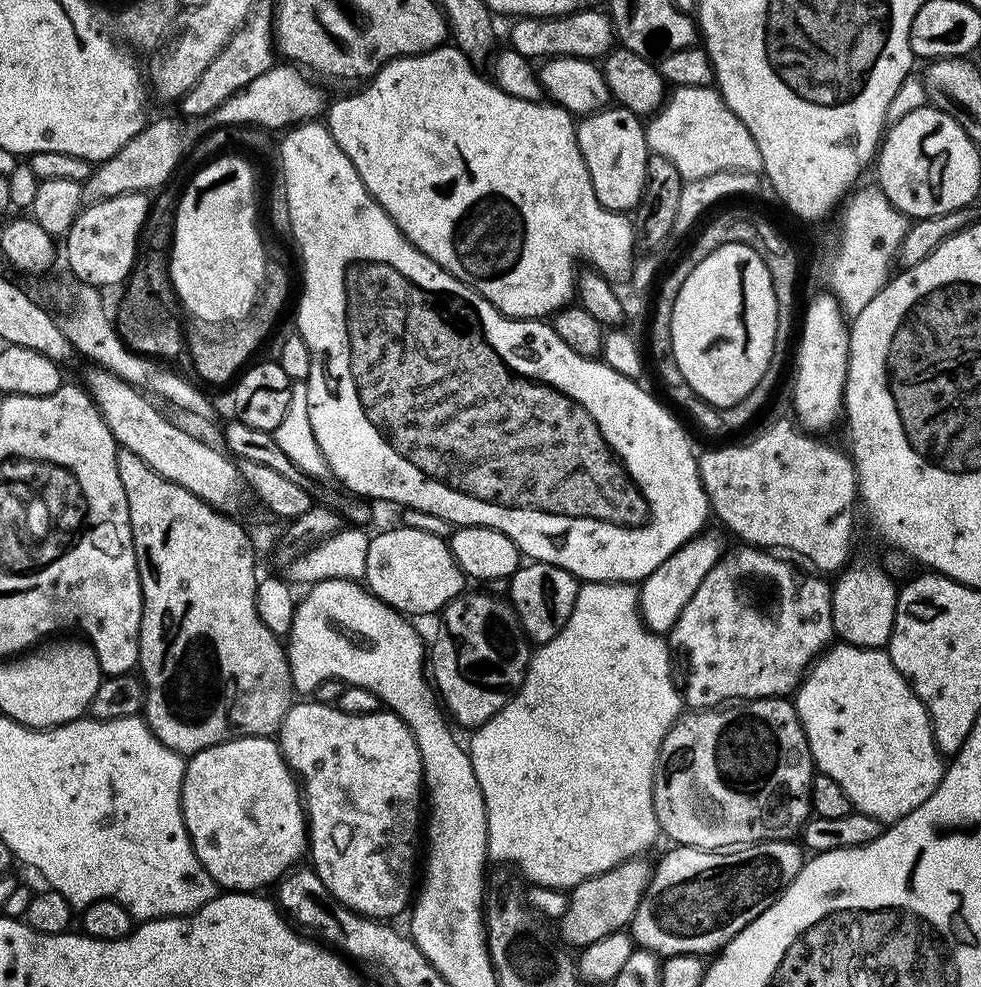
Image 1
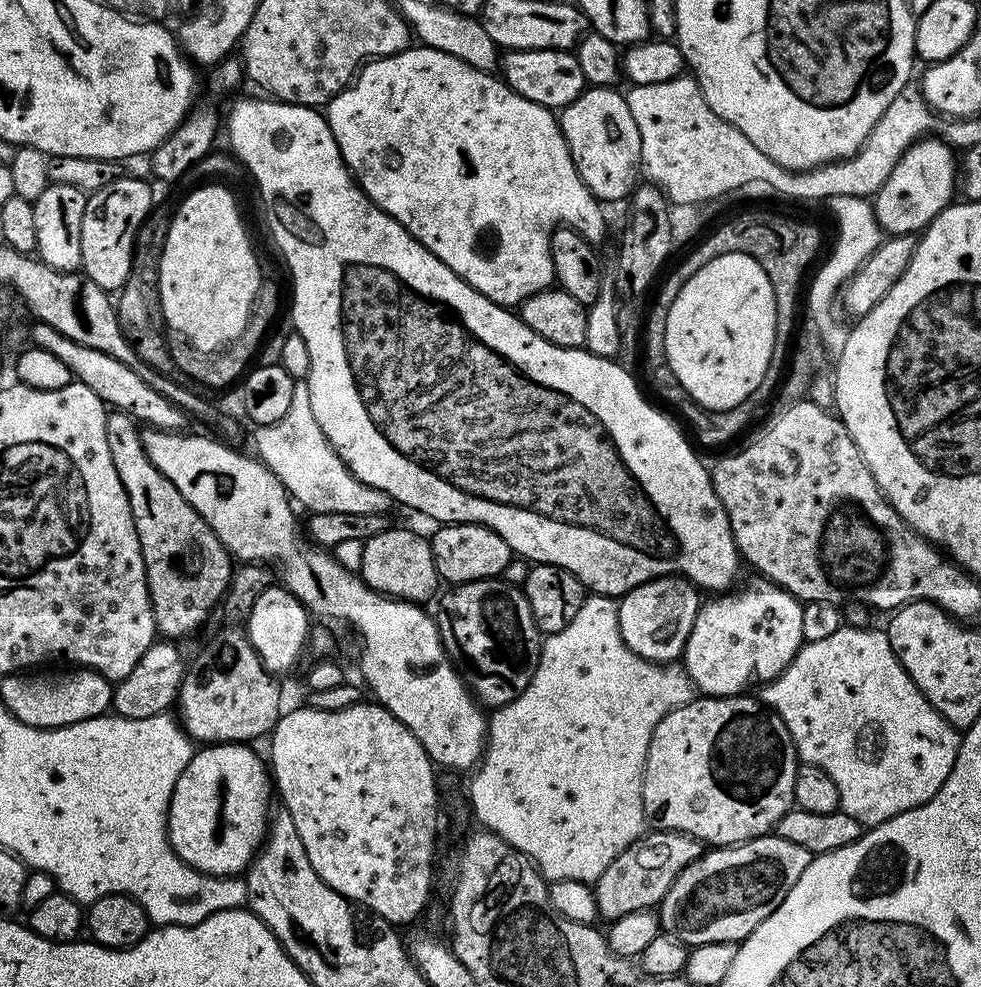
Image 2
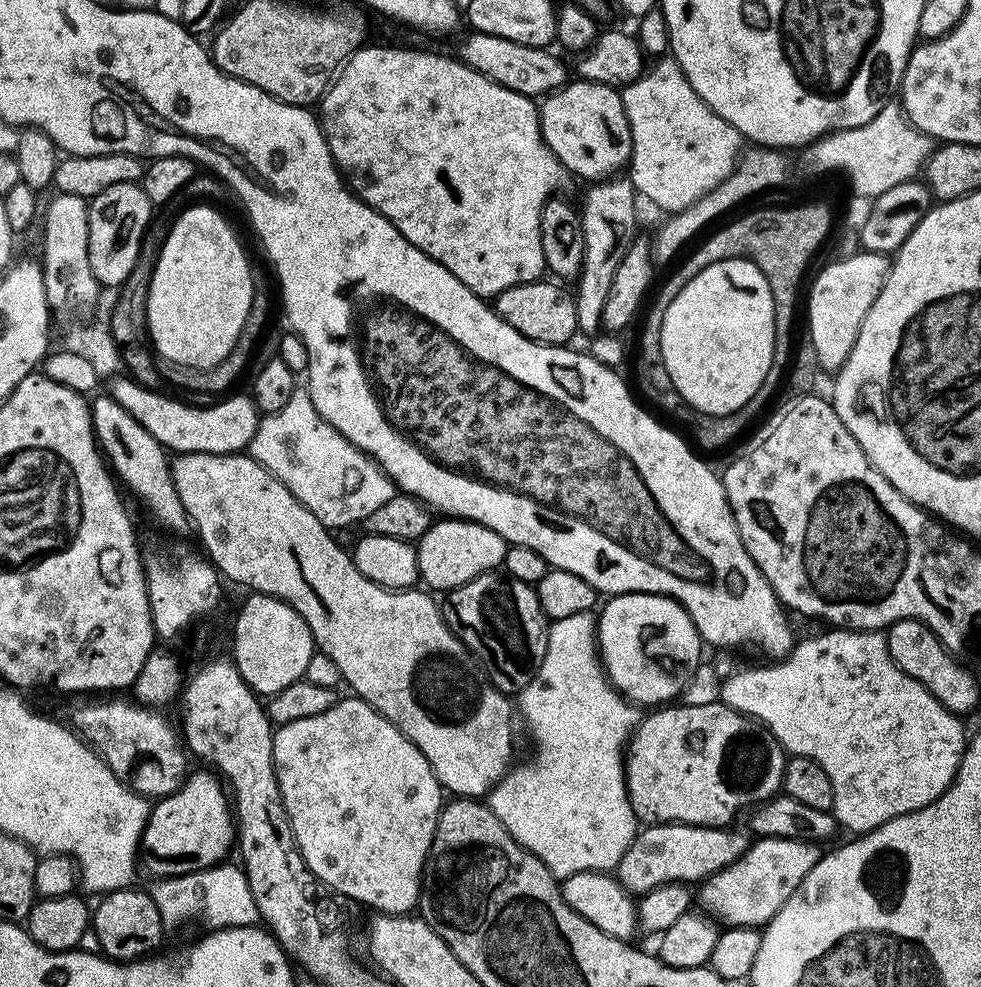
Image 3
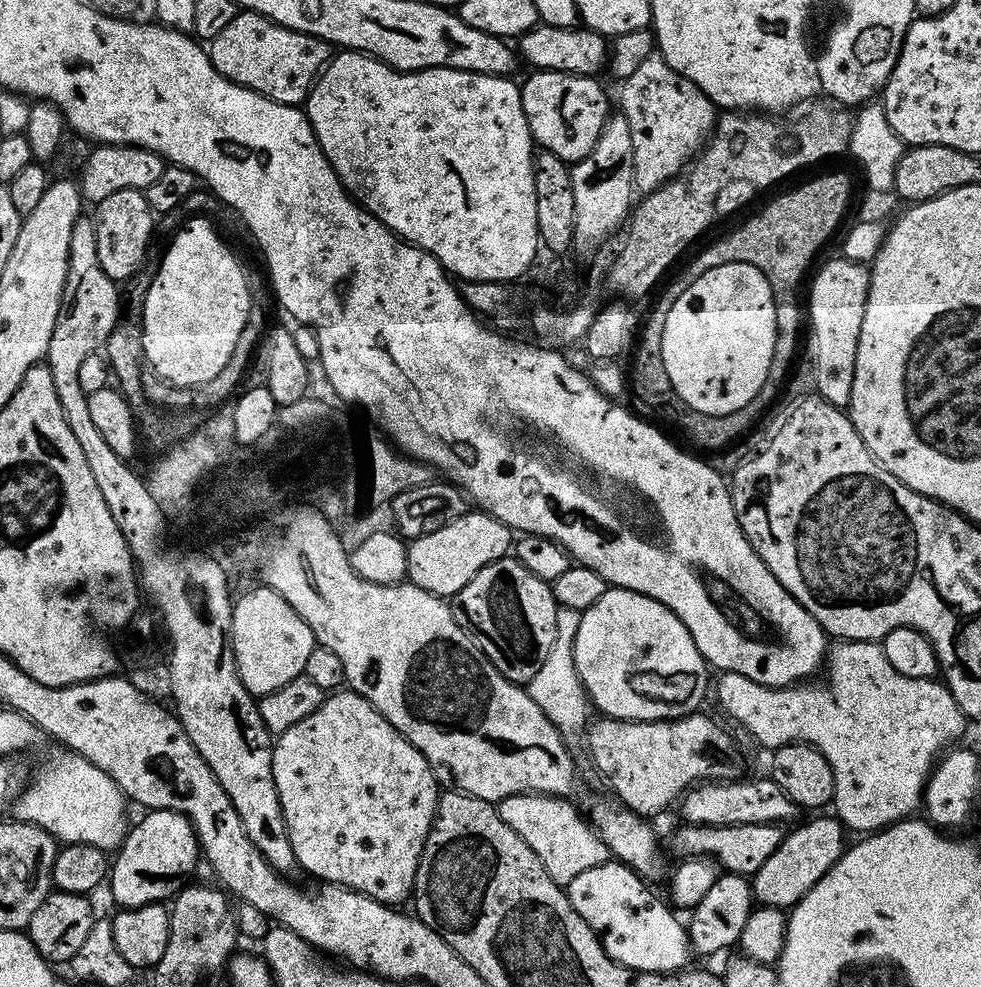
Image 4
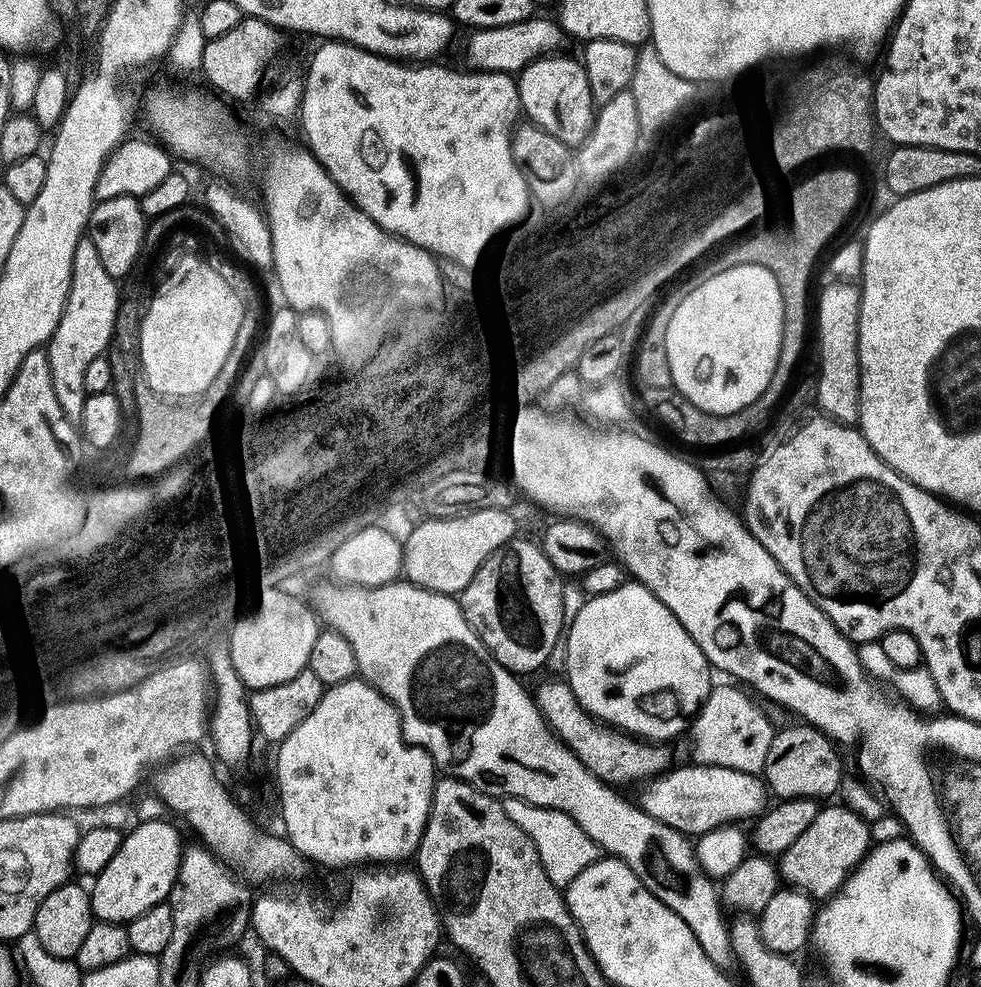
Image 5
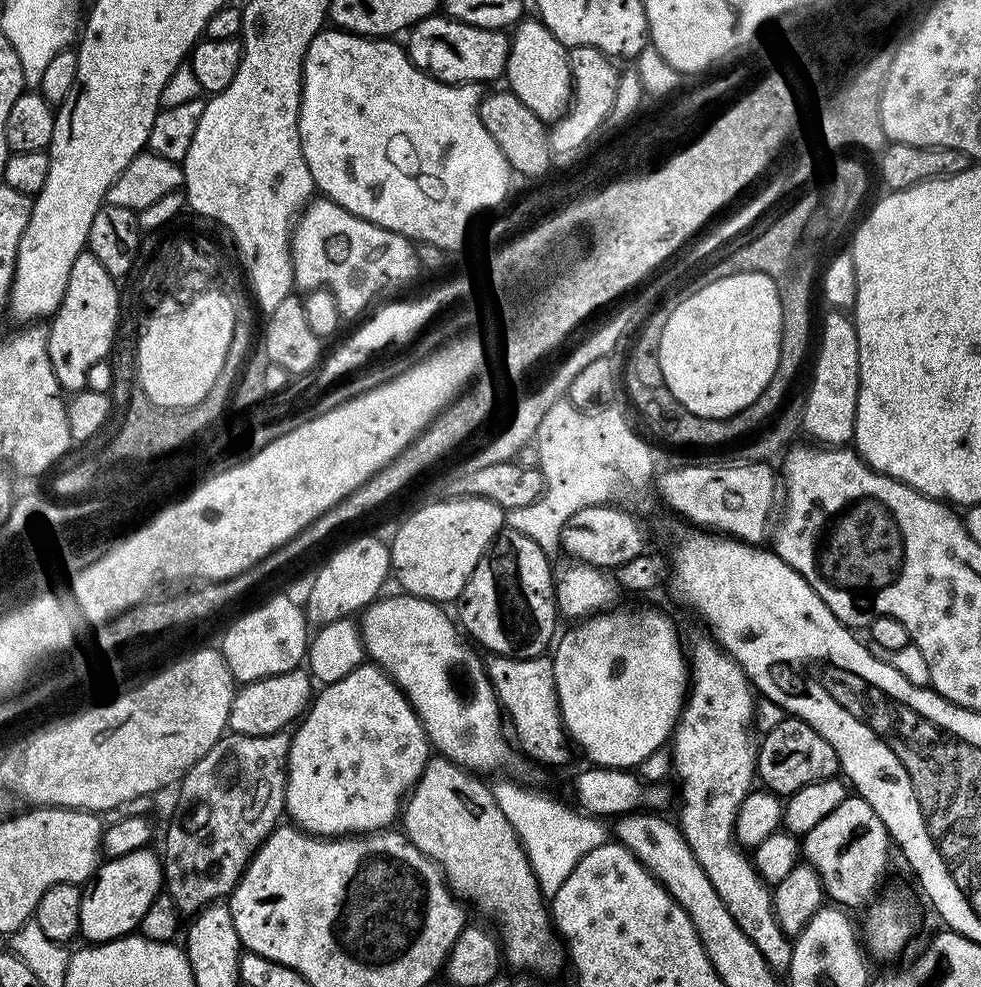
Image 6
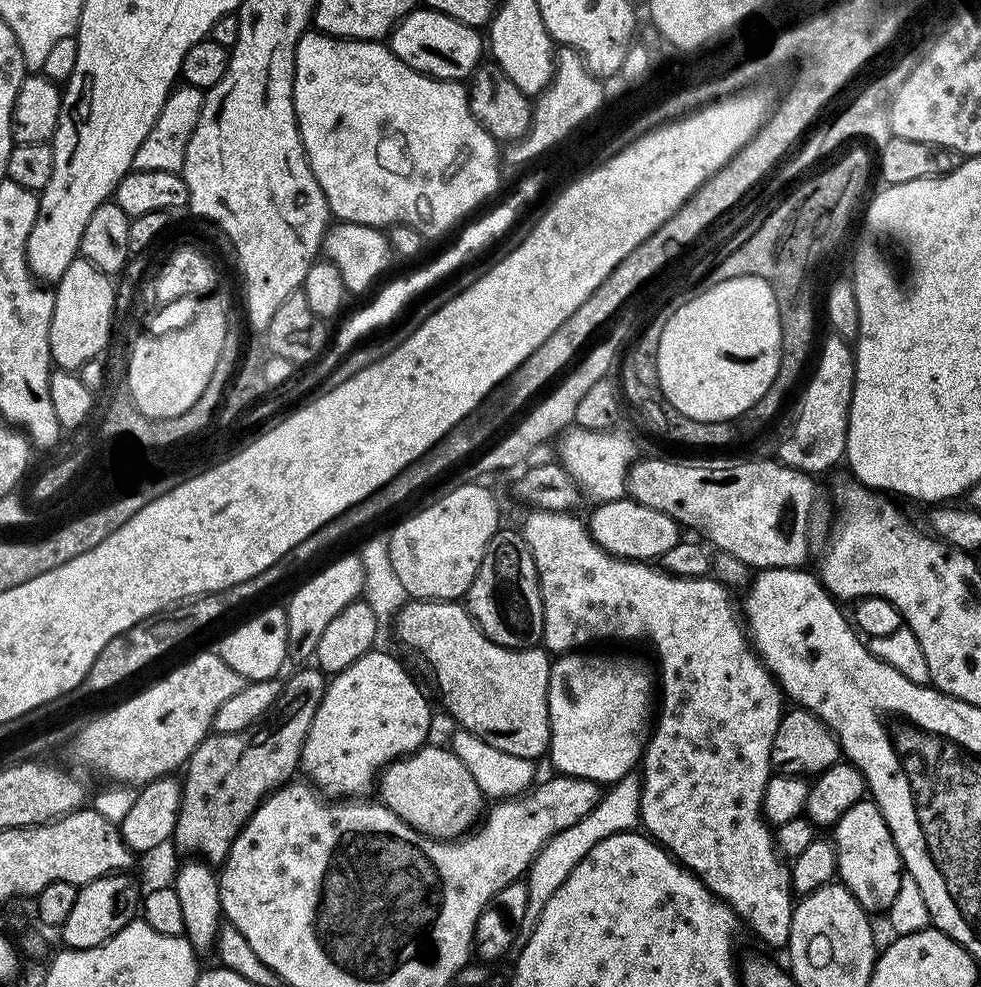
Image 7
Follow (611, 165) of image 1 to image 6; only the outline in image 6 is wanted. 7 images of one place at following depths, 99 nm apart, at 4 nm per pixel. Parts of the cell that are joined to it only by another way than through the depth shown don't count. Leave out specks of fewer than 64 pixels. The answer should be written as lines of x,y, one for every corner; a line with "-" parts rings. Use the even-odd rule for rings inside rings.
538,18
521,19
511,33
509,58
506,71
507,87
538,118
545,122
555,122
568,111
572,103
572,71
568,61
569,49

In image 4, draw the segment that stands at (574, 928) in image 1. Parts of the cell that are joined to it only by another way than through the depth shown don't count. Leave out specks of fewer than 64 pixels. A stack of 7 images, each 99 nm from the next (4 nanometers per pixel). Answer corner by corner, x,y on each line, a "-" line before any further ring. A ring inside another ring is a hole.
681,823
681,828
672,836
672,852
671,855
676,858
711,858
725,873
735,874
745,878
751,878
762,866
762,862
766,862
766,858
770,858
770,854
774,854
774,850
778,850
782,839
782,830
780,824
723,824
721,828
715,828
709,824
689,824

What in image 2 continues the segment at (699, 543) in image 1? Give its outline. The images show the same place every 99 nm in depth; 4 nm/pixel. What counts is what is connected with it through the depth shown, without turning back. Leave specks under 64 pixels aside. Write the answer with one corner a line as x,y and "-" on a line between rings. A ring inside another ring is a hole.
680,574
659,576
656,580
647,580
645,584
631,588
618,600
618,626
626,646
630,646
634,654
656,664
679,661
684,655
701,603
702,596
696,585

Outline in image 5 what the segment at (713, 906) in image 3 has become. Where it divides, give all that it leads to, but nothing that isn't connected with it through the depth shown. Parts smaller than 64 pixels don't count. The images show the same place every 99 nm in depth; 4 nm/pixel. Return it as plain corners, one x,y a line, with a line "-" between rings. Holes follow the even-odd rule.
843,803
821,807
808,829
778,857
780,879
785,885
801,888
817,902
827,901
840,891
848,876
863,862
873,847
869,821

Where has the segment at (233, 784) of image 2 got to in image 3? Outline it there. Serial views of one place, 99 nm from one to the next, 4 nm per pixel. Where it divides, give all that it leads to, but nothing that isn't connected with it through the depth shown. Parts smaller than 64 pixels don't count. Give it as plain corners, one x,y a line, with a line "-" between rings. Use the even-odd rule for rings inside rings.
193,771
188,779
180,785
179,790
169,796
161,796
151,805
148,813
148,825
144,828
142,841
143,851
148,851
148,857
143,857
142,864
148,867
152,878
165,876
181,876
191,872
203,872
206,868
217,867
228,851
234,848
234,808
230,803
229,793
222,783
221,777
215,771

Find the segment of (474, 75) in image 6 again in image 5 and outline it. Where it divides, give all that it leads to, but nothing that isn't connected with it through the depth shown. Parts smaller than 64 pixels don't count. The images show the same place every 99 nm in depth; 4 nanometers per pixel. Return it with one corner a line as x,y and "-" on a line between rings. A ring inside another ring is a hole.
533,16
511,26
475,29
464,48
465,67
471,71
518,74
541,56
557,53
566,41
566,33
555,19

